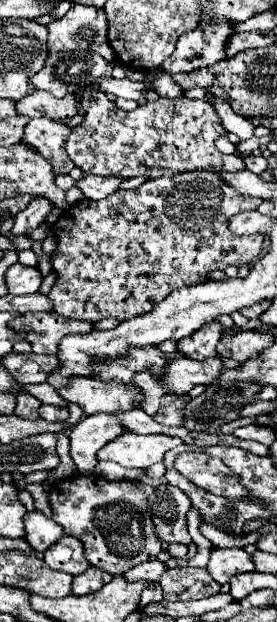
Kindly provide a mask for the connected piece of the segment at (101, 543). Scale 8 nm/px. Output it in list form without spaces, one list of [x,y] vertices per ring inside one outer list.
[[[74,475],[50,487],[52,519],[60,523],[66,535],[74,535],[84,543],[86,559],[110,573],[122,575],[138,563],[152,561],[162,545],[148,517],[146,499],[154,489],[140,481],[106,481],[98,475]]]

